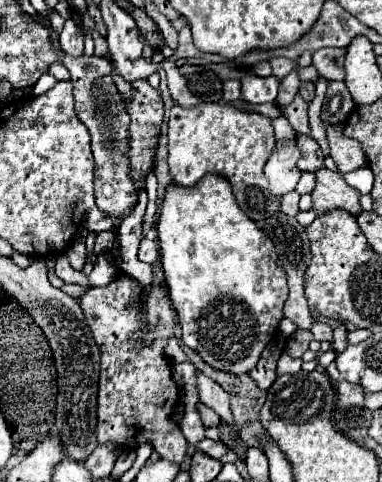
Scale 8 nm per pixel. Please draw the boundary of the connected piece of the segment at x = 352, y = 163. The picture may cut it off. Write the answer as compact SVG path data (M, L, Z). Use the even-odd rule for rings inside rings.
M330 123L322 125L326 129L326 139L330 143L330 157L338 165L340 173L348 173L366 165L366 155L362 155L362 149L354 139L348 139L344 133L336 131L334 125Z

